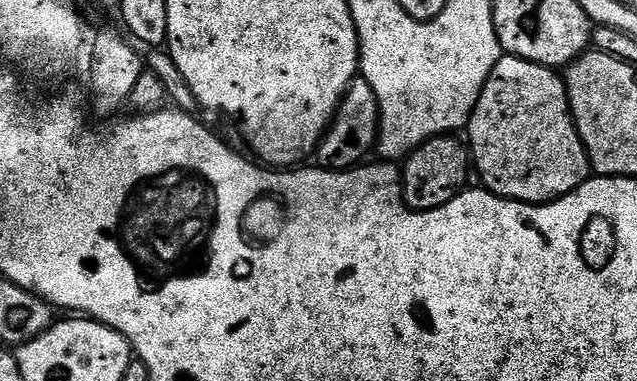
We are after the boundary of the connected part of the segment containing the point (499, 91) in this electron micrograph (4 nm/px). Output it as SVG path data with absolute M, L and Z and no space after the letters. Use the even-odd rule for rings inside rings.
M502 54L501 59L495 65L495 69L489 75L489 79L481 91L481 96L475 105L472 117L469 118L468 131L467 147L471 152L471 163L475 168L475 175L477 171L478 177L481 178L480 186L492 195L498 195L504 199L514 199L520 203L551 203L555 199L563 198L564 195L570 195L576 187L583 185L586 179L590 178L589 154L585 152L585 146L579 137L573 114L569 108L569 94L565 88L565 80L554 68L544 67L542 63L532 63L514 55Z

